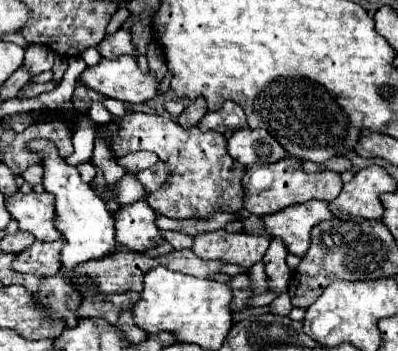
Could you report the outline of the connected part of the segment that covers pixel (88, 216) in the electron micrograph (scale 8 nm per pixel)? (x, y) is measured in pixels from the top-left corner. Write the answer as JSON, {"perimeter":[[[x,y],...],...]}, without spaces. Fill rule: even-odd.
{"perimeter":[[[32,140],[30,148],[38,154],[42,154],[42,166],[44,166],[44,188],[46,192],[56,196],[56,228],[64,236],[64,248],[60,254],[62,272],[64,276],[80,286],[92,286],[90,278],[84,274],[78,274],[76,268],[82,262],[104,258],[118,250],[116,244],[116,230],[114,230],[114,216],[110,214],[106,202],[86,184],[80,180],[80,174],[74,166],[66,164],[58,152],[56,146],[48,140]]]}

